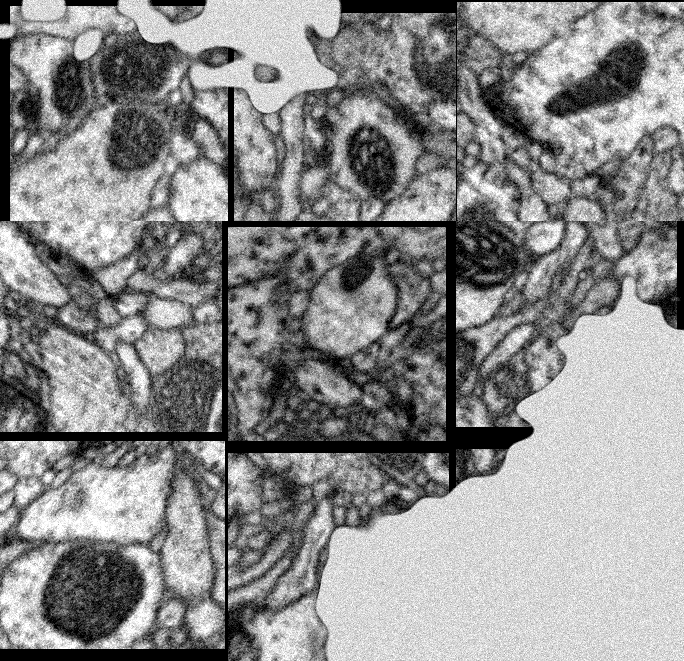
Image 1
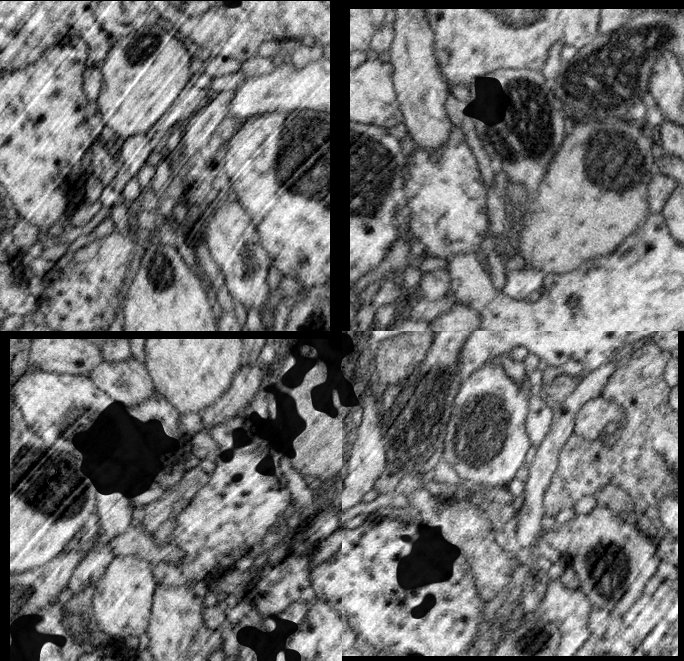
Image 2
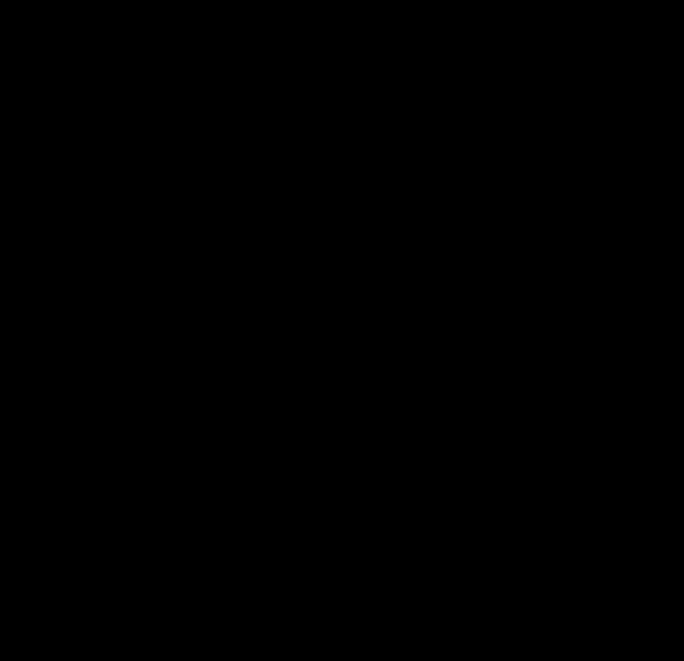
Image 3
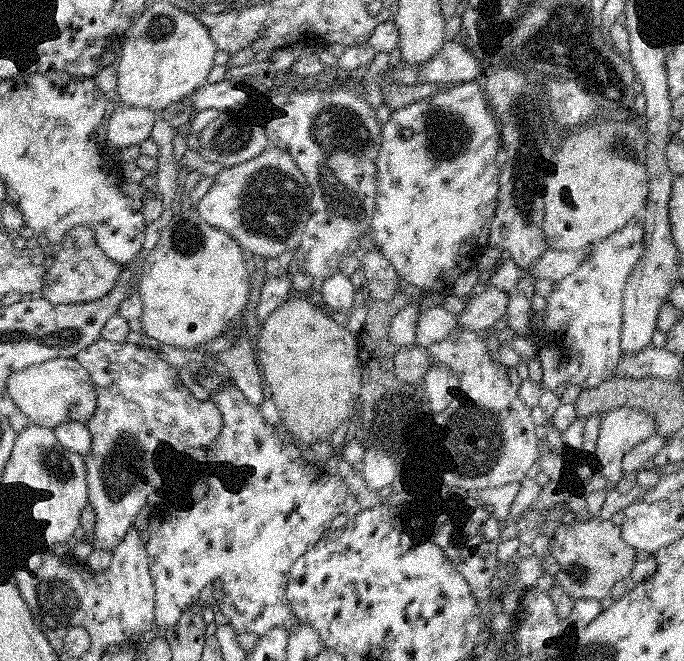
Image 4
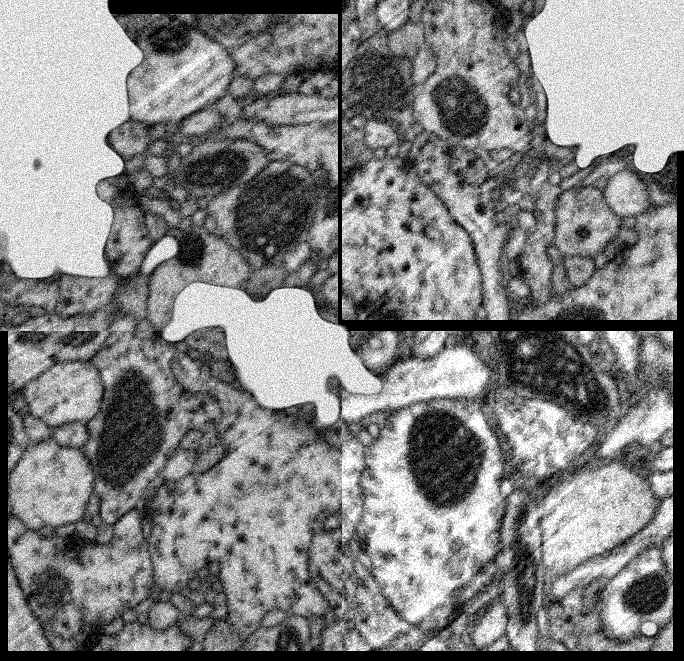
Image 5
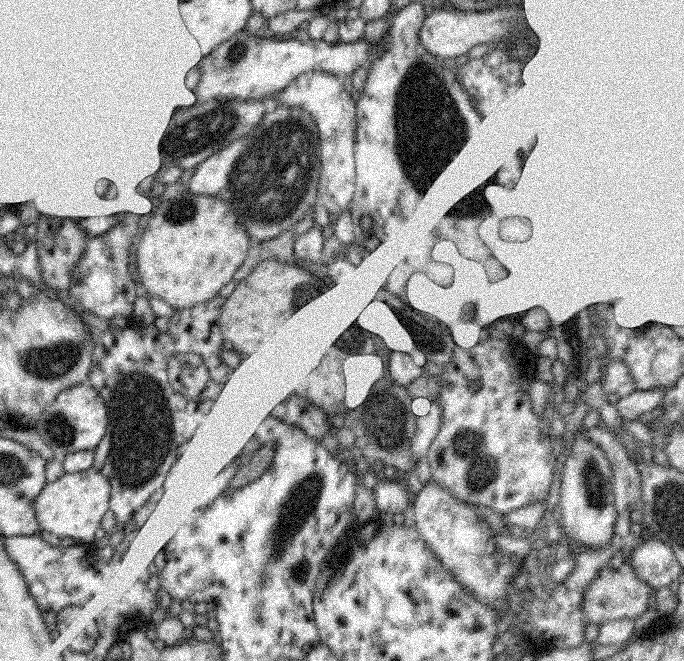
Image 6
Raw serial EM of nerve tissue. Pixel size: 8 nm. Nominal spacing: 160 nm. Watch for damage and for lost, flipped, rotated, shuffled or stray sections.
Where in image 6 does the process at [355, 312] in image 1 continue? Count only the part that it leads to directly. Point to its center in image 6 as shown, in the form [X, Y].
[197, 12]

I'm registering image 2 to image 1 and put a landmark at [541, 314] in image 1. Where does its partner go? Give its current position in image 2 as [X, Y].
[103, 554]

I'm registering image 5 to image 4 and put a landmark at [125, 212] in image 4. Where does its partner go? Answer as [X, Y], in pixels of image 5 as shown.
[130, 224]

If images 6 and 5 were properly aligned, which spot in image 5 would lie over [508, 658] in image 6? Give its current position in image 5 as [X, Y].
[497, 282]

